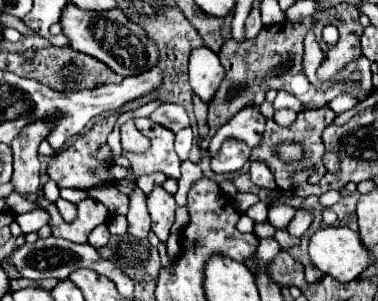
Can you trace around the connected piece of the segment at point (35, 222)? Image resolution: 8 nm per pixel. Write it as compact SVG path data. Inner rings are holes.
M40 209L40 211L30 211L30 213L24 213L24 215L18 215L16 217L16 223L20 225L20 229L22 229L22 233L34 233L34 231L38 231L42 225L46 225L48 223L48 213L44 211L44 209Z

